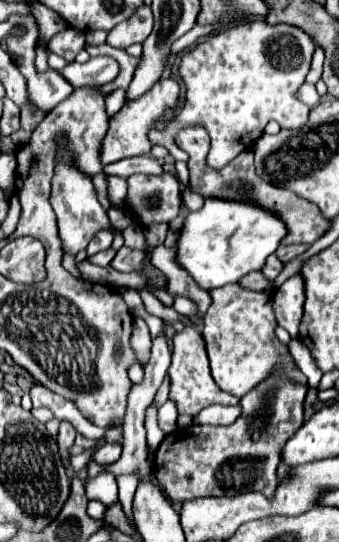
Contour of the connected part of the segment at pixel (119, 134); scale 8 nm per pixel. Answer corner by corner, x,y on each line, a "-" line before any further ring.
168,77
168,79
158,81
158,85
152,87
140,99
124,103
124,107
114,117
110,117
110,129
108,129
104,143
102,143
102,165
114,163
114,161
120,161
126,157
148,155
152,149
148,133
168,113
168,109
174,109
178,105
178,99
180,99
180,85
174,77

